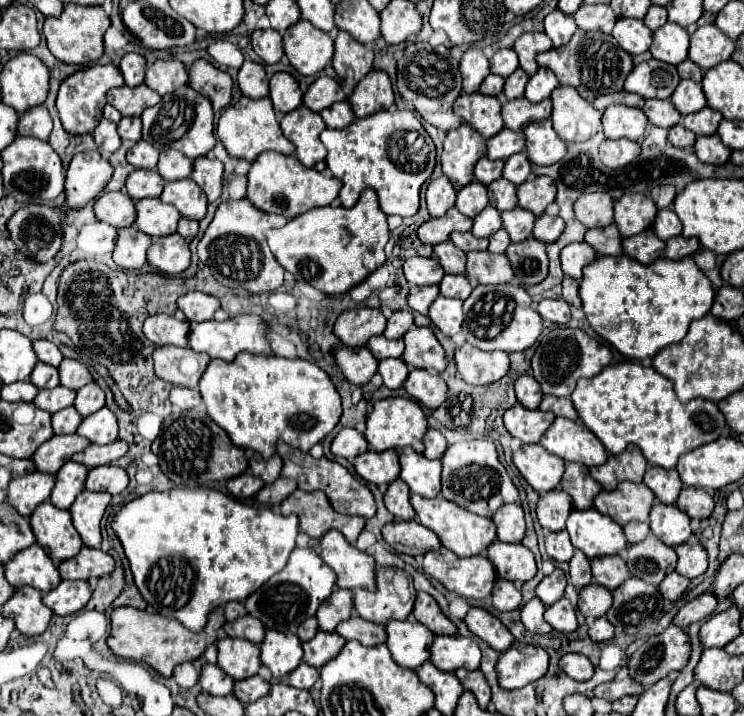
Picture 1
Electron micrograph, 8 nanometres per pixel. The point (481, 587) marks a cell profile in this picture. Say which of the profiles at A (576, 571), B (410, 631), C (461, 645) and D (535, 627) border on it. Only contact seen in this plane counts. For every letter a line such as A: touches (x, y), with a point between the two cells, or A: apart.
A: apart
B: apart
C: apart
D: apart

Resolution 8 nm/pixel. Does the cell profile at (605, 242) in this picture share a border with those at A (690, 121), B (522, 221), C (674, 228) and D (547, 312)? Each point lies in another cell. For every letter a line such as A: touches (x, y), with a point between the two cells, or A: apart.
A: apart
B: apart
C: apart
D: apart

